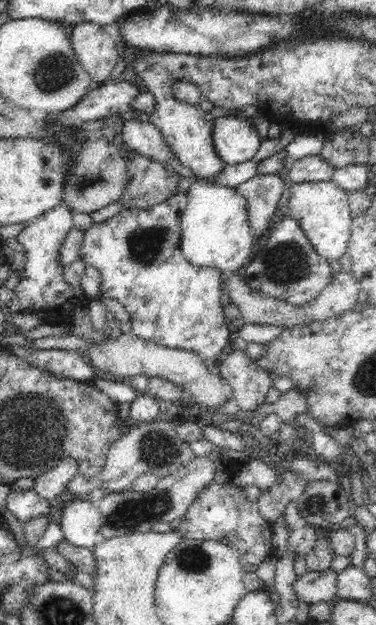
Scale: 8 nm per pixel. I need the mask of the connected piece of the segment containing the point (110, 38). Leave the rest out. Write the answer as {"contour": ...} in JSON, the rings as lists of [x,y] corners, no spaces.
{"contour":[[[92,22],[76,24],[69,30],[71,46],[80,64],[97,86],[110,79],[119,58],[115,45],[118,39],[113,27]]]}

